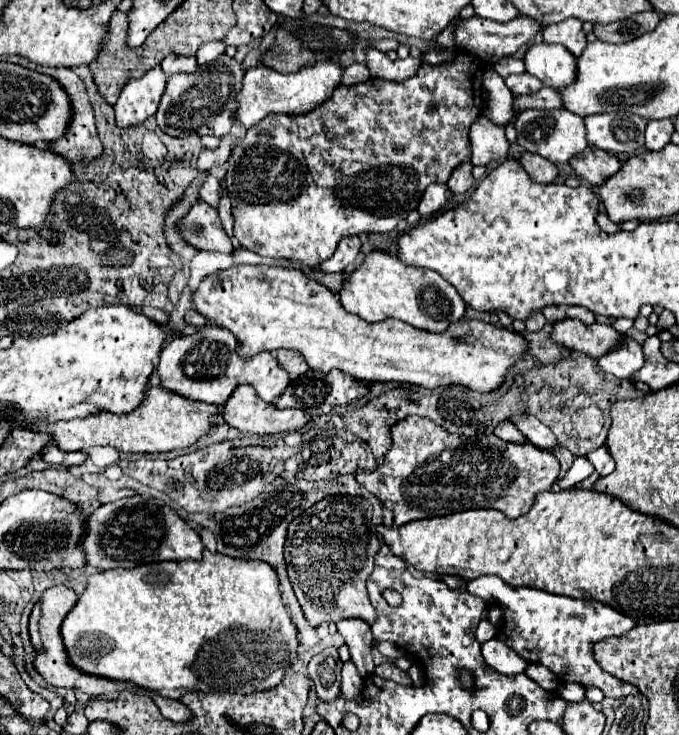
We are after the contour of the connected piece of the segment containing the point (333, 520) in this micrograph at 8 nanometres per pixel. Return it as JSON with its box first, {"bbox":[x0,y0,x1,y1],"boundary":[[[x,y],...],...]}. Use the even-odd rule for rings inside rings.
{"bbox":[285,495,381,627],"boundary":[[[335,495],[325,497],[289,525],[285,541],[287,573],[311,627],[341,619],[363,619],[369,625],[377,621],[375,607],[365,589],[365,581],[375,567],[373,557],[381,547],[371,531],[371,513],[373,509],[367,499]]]}

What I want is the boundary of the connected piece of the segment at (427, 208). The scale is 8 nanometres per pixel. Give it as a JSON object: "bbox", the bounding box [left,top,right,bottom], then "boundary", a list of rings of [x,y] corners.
{"bbox":[417,183,453,217],"boundary":[[[435,183],[433,187],[427,187],[425,195],[421,197],[421,203],[419,203],[417,211],[421,213],[421,217],[429,217],[429,215],[445,209],[447,203],[451,201],[451,197],[453,197],[453,193],[449,191],[447,185]]]}

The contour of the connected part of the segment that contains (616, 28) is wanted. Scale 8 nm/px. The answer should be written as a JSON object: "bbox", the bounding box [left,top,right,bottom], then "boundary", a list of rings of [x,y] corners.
{"bbox":[593,11,661,43],"boundary":[[[647,11],[641,15],[633,15],[631,19],[609,23],[609,25],[595,23],[593,33],[597,35],[597,39],[607,41],[607,43],[625,43],[625,41],[633,41],[633,39],[653,31],[655,25],[659,23],[659,19],[661,17],[657,13]]]}

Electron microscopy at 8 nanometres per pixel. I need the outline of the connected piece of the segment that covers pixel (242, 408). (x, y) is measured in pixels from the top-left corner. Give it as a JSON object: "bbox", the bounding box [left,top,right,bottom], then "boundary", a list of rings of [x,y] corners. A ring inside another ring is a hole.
{"bbox":[223,385,311,435],"boundary":[[[249,385],[237,387],[223,407],[223,419],[231,427],[255,435],[299,431],[311,421],[303,409],[277,409],[273,403],[265,403]]]}

